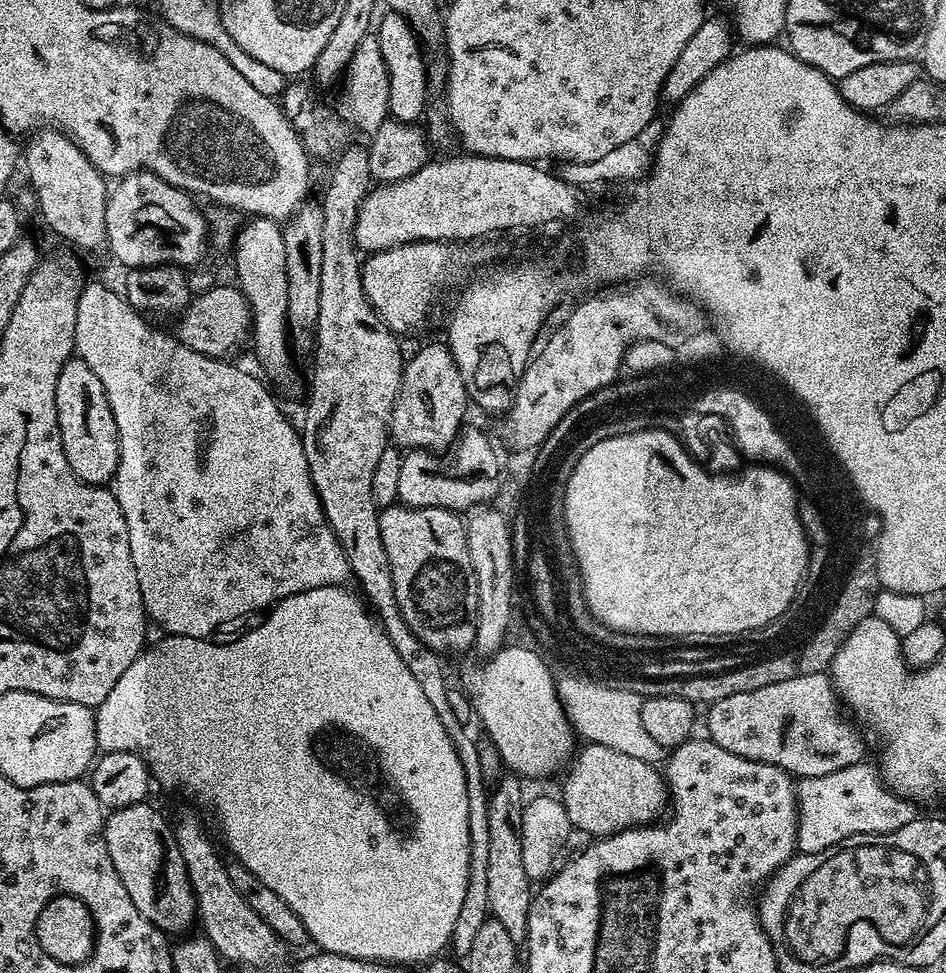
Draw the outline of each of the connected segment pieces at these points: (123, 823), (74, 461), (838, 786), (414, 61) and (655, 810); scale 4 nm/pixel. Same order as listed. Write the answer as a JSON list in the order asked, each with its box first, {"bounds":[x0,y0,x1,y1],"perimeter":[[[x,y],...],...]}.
[{"bounds":[104,803,197,936],"perimeter":[[[151,803],[113,809],[104,821],[107,853],[134,906],[152,925],[170,936],[183,935],[197,921],[196,899],[171,823]]]},{"bounds":[56,358,120,485],"perimeter":[[[73,358],[62,366],[62,374],[58,374],[56,383],[56,405],[58,426],[62,434],[62,450],[66,450],[66,462],[70,462],[70,470],[74,470],[74,474],[83,484],[107,485],[115,477],[120,461],[118,422],[114,422],[114,410],[110,410],[106,390],[102,390],[102,382],[98,382],[98,374],[94,374],[94,370],[90,370],[84,360]]]},{"bounds":[796,762,918,852],"perimeter":[[[868,762],[834,770],[834,774],[803,777],[796,784],[796,806],[800,814],[796,845],[800,852],[821,852],[851,836],[881,836],[918,816],[917,805],[897,795]]]},{"bounds":[374,10,430,124],"perimeter":[[[391,10],[383,14],[385,16],[381,15],[375,25],[374,34],[382,46],[382,62],[386,62],[386,74],[390,78],[388,115],[393,120],[412,124],[421,119],[419,116],[424,112],[424,99],[430,89],[430,68],[424,65],[426,52],[406,18]]]},{"bounds":[562,743,670,838],"perimeter":[[[585,743],[573,755],[563,776],[562,799],[573,829],[589,832],[592,838],[613,836],[633,826],[651,826],[665,815],[670,804],[668,785],[657,765],[610,750],[610,746]]]}]

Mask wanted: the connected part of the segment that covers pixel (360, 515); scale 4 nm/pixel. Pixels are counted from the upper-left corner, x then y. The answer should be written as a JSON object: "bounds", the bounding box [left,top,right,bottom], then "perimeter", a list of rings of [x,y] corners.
{"bounds":[302,144,490,957],"perimeter":[[[356,144],[332,168],[328,189],[322,197],[322,286],[318,290],[318,318],[314,329],[316,344],[316,369],[312,372],[312,393],[308,396],[308,409],[304,412],[302,439],[306,450],[306,462],[310,466],[310,478],[316,487],[320,505],[328,525],[334,530],[338,542],[348,559],[353,577],[360,579],[363,595],[372,602],[371,607],[378,623],[390,638],[398,658],[406,662],[410,675],[422,686],[422,694],[438,714],[450,742],[456,748],[458,762],[462,762],[462,774],[466,778],[468,799],[468,829],[470,830],[470,862],[466,898],[458,910],[458,922],[450,948],[457,957],[467,957],[471,944],[490,918],[488,903],[490,893],[486,887],[486,866],[490,862],[490,816],[488,814],[489,785],[482,770],[481,745],[468,733],[469,725],[459,720],[450,707],[450,685],[444,677],[441,653],[430,650],[406,626],[402,610],[398,610],[398,598],[394,598],[394,582],[390,574],[390,558],[382,546],[380,512],[374,502],[374,469],[382,450],[389,447],[388,424],[400,393],[404,377],[405,353],[400,353],[401,341],[395,332],[384,325],[380,315],[366,298],[362,256],[356,247],[354,222],[361,202],[373,183],[368,173],[368,149]]]}

